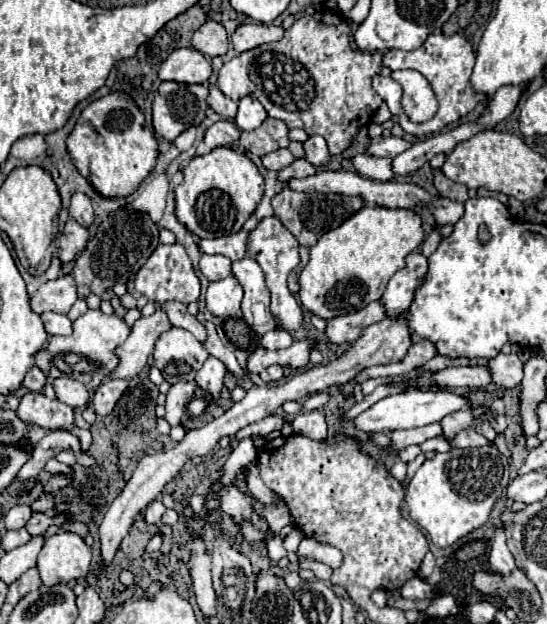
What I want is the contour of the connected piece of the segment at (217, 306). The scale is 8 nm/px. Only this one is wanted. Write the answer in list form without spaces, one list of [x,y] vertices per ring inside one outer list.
[[[226,277],[222,281],[214,281],[208,285],[206,291],[206,309],[218,319],[240,317],[240,301],[242,301],[242,287],[236,277]]]

